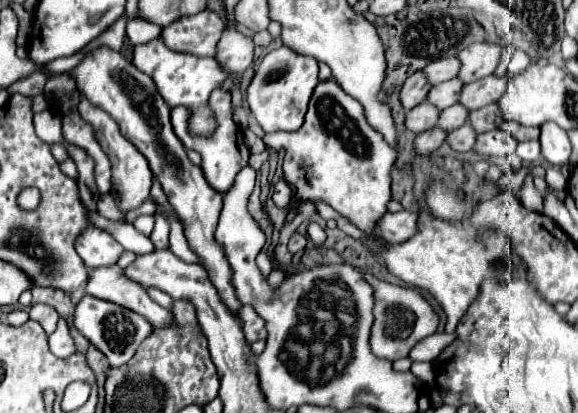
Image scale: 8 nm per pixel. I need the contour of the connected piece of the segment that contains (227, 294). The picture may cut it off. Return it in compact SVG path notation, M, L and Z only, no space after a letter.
M107 45L93 49L87 53L77 67L69 71L69 77L75 79L77 91L95 107L109 113L121 129L121 135L133 143L141 155L149 161L153 177L161 183L169 203L173 205L175 213L183 223L184 235L189 244L189 249L199 257L201 267L207 271L209 281L215 285L221 303L237 315L241 309L241 301L235 295L235 287L231 283L233 271L225 259L223 247L216 242L214 233L217 219L221 213L223 195L217 193L201 175L201 167L193 165L187 155L183 143L173 133L169 123L169 105L155 89L153 79L141 73L131 61L127 61L119 51L109 49Z

